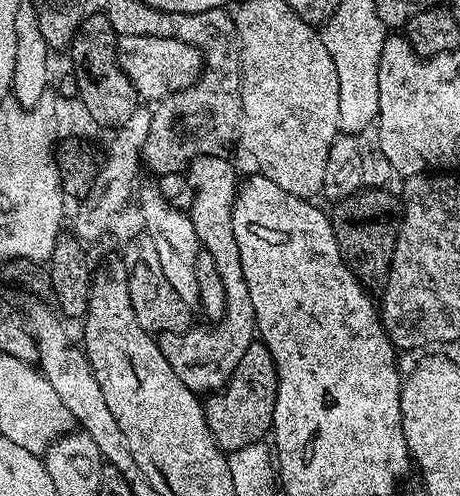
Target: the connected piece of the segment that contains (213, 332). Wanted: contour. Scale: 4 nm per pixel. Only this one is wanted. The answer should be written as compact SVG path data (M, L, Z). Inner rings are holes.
M195 156L188 164L188 175L190 177L190 185L194 191L192 198L192 206L188 210L188 215L192 226L196 226L196 238L199 245L208 254L212 254L212 262L216 262L220 278L224 282L224 290L226 291L226 313L222 315L221 320L217 321L213 326L206 326L210 328L198 328L198 326L191 327L187 333L164 332L157 337L158 345L161 348L161 353L164 358L168 358L168 366L172 366L172 370L176 370L176 378L180 378L180 382L184 382L184 386L188 386L188 390L199 394L210 394L215 390L221 390L226 387L226 383L230 381L230 376L236 370L236 366L240 362L240 358L244 358L244 354L248 350L248 346L255 343L256 340L256 325L254 323L254 311L252 310L252 297L248 295L248 282L244 282L244 270L240 266L240 250L236 250L236 234L232 234L232 210L234 209L234 195L238 193L240 187L240 176L234 173L234 168L229 164L229 159L226 156Z

